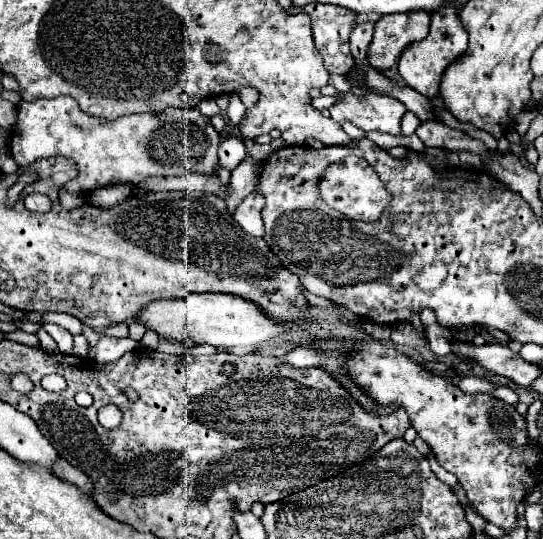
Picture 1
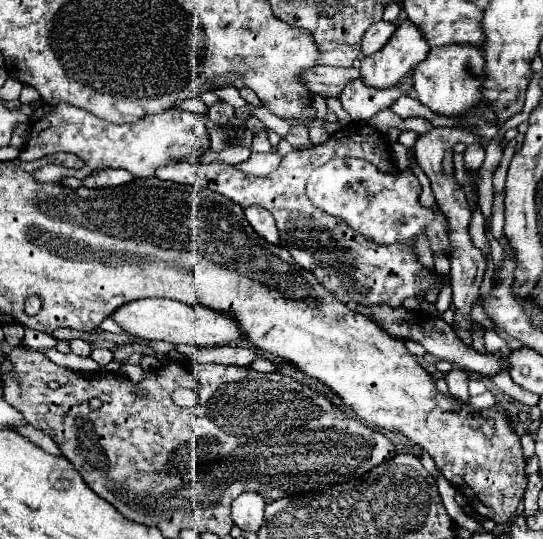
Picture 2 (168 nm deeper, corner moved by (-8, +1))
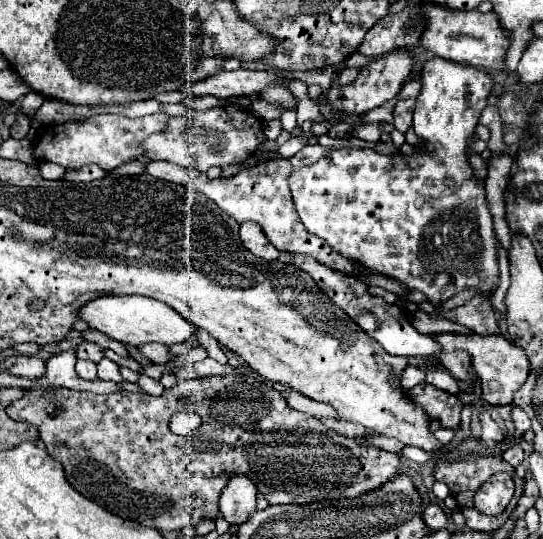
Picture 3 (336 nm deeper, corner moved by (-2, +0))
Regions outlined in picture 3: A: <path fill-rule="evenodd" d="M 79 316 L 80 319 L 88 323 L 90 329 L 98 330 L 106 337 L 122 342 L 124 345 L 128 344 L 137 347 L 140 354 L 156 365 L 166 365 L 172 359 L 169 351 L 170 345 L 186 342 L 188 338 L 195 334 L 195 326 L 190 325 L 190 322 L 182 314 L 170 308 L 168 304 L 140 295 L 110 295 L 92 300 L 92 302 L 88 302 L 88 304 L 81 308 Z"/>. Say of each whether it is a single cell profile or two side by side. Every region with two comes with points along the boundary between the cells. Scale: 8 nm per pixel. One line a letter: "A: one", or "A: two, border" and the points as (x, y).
A: two, border (136, 346), (146, 342), (163, 343), (169, 346)

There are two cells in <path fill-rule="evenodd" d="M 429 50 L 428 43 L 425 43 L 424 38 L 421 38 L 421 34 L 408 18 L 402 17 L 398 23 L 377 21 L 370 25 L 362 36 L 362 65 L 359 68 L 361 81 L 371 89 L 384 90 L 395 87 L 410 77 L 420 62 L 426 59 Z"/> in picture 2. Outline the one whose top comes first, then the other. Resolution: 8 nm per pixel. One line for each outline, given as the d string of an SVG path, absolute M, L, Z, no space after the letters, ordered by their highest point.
M402 17L397 24L395 34L392 35L383 50L373 55L362 56L362 65L359 68L361 81L371 89L384 90L395 87L410 77L420 62L426 59L429 50L428 43L425 43L424 38L421 38L421 34L418 33L413 23L409 22L408 18Z
M384 20L377 21L368 27L361 40L362 56L376 54L383 50L383 47L388 43L392 35L395 34L398 23L391 23Z

